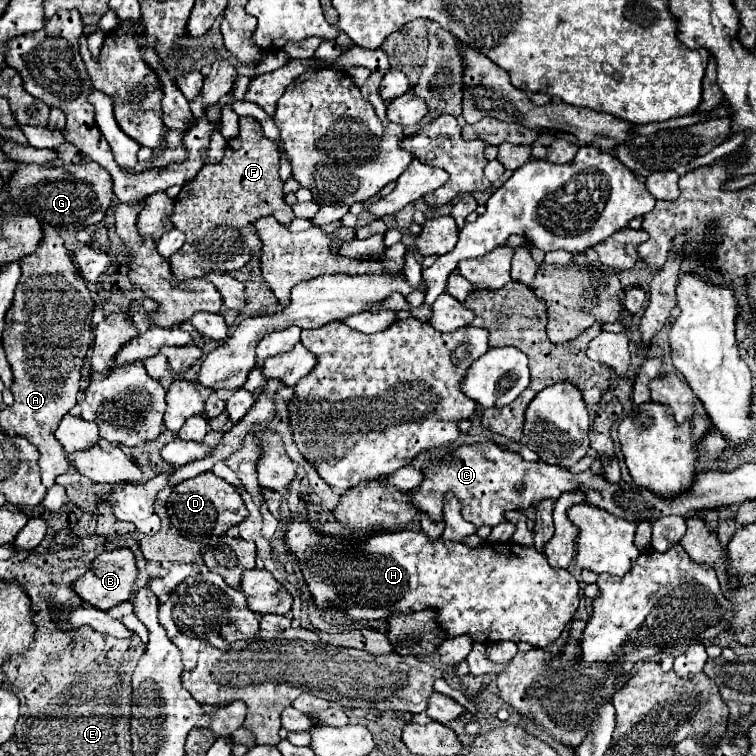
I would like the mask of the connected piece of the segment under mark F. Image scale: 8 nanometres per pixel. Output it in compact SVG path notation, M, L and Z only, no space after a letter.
M252 116L240 118L240 132L226 144L226 154L220 164L204 166L194 180L182 186L180 194L176 196L176 206L172 214L174 228L186 234L186 244L170 256L172 272L180 280L186 278L202 278L208 272L230 272L242 268L248 260L254 258L254 252L260 252L260 238L254 232L254 222L260 216L274 216L280 224L290 224L294 214L292 208L282 198L282 180L278 176L280 166L280 152L274 140L262 134L260 122Z

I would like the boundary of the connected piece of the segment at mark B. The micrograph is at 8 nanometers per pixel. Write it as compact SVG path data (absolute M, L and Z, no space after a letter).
M118 548L112 552L98 554L96 560L90 564L88 572L72 584L72 590L90 606L94 606L98 610L110 610L112 606L122 604L130 598L130 594L134 592L136 576L138 576L138 568L136 568L134 554L128 548Z

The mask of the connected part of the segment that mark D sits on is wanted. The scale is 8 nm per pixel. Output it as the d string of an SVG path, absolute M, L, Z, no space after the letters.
M202 472L200 476L176 484L168 496L166 506L172 526L178 528L182 536L200 544L206 544L210 536L222 536L230 526L240 524L248 516L246 506L234 486L212 472Z

